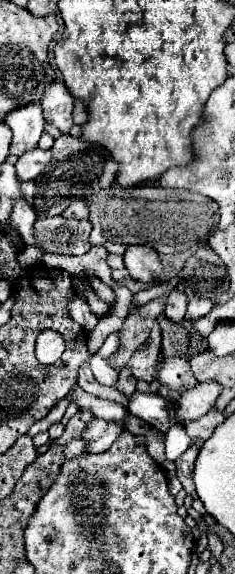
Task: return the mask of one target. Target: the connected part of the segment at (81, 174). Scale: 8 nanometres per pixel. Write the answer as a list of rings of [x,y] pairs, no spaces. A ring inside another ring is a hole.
[[[60,135],[52,145],[52,153],[52,163],[46,165],[44,173],[36,179],[38,191],[34,195],[34,203],[38,203],[38,207],[44,207],[48,215],[60,215],[72,199],[84,197],[84,191],[106,189],[116,181],[118,163],[112,159],[110,151],[104,145],[86,143],[84,139],[72,135]]]

